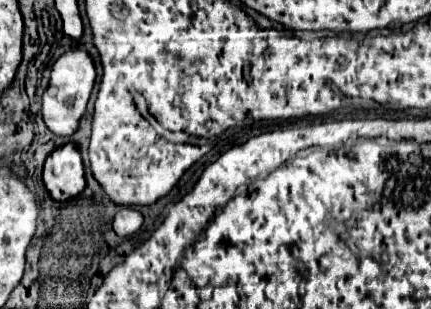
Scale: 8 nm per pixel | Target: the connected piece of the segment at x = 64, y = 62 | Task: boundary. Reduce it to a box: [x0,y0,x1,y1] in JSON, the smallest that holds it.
[41,50,97,136]

